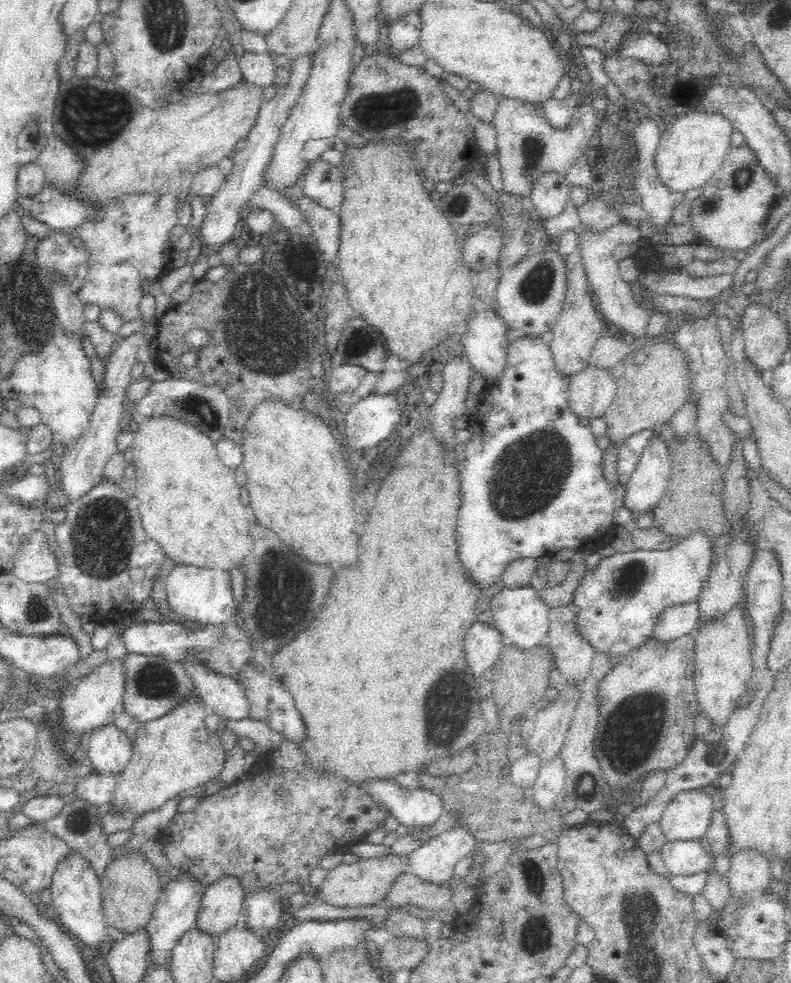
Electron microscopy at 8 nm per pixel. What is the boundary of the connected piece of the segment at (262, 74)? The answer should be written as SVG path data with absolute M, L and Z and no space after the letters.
M244 52L239 58L239 69L243 80L274 89L274 62L264 52Z

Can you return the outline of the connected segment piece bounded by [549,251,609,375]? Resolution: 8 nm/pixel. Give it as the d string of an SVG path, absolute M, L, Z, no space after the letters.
M577 251L567 256L567 275L568 288L564 308L557 324L552 327L553 339L549 345L559 368L572 375L589 365L590 350L596 340L606 333L609 323L592 293L580 252Z

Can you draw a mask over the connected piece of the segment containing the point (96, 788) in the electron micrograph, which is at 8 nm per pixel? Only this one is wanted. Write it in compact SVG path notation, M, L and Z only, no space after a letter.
M100 770L92 772L83 778L74 793L86 800L102 805L115 796L116 788L118 788L117 776L118 773L114 772Z

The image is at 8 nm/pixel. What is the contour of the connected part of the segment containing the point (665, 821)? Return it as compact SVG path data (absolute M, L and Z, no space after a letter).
M711 789L680 792L658 820L666 840L704 840L714 816L715 803Z

